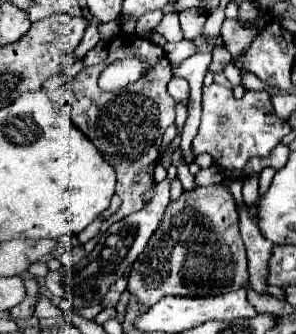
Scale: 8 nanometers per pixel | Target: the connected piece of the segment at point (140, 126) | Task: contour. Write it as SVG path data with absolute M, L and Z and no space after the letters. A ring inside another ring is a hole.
M123 34L109 42L109 56L105 62L85 68L85 76L79 74L75 84L53 94L55 108L65 112L73 124L97 146L105 160L117 170L117 194L123 198L117 214L107 218L103 226L111 226L117 220L143 208L143 192L153 186L153 166L159 160L159 144L167 126L175 122L175 100L167 92L167 82L171 80L171 66L165 52L159 46L153 46L149 40L143 40L135 34ZM155 54L155 60L151 60ZM115 58L143 58L149 62L149 72L141 76L135 84L129 84L117 94L101 92L97 78L105 66Z

